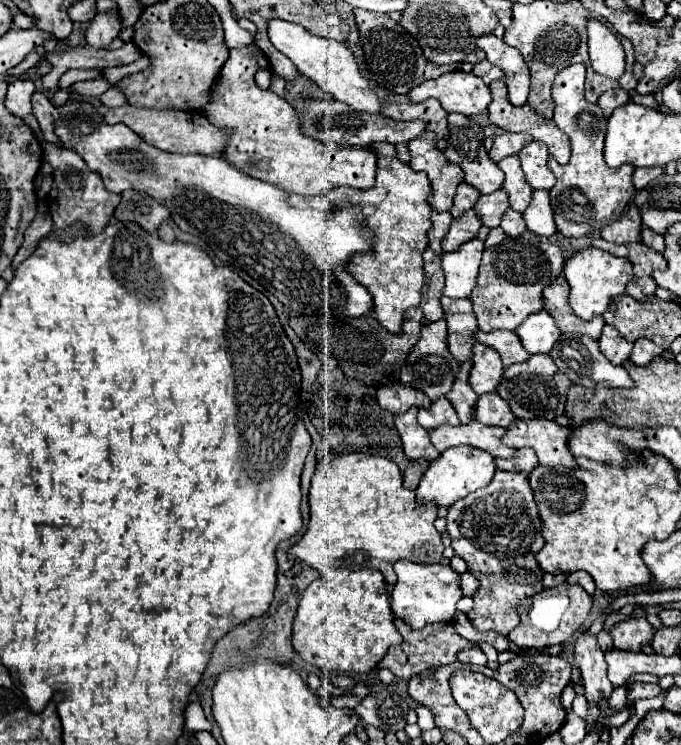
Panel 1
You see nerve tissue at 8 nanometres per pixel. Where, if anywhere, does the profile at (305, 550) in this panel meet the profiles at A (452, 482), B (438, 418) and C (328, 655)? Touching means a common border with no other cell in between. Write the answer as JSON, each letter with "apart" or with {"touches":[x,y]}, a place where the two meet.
{"A":{"touches":[424,503]},"B":"apart","C":{"touches":[360,569]}}

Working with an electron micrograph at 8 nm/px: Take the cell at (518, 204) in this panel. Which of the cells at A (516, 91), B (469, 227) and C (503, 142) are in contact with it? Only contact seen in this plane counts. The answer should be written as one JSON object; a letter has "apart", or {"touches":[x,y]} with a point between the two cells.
{"A":"apart","B":"apart","C":{"touches":[506,157]}}

